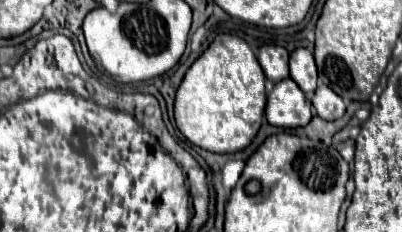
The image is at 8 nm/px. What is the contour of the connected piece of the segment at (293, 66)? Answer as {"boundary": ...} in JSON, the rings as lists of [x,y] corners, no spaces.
{"boundary":[[[296,48],[290,54],[290,78],[300,86],[300,90],[310,98],[316,90],[316,80],[318,80],[318,72],[316,72],[316,64],[314,64],[314,56],[310,50],[306,48]]]}

